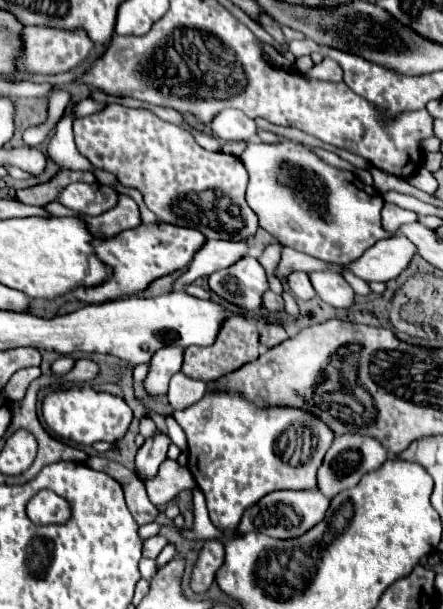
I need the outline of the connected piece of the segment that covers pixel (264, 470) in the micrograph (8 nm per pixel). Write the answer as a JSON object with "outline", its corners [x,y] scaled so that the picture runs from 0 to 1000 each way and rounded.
{"outline":[[[488,627],[470,631],[470,640],[451,660],[415,673],[393,675],[388,683],[420,713],[424,772],[433,775],[447,801],[465,814],[474,854],[506,877],[519,877],[542,860],[542,851],[555,834],[564,834],[591,814],[619,805],[713,801],[713,775],[754,722],[754,709],[727,690],[713,690],[713,683],[686,677],[682,670],[632,670],[632,667],[587,670],[542,644],[515,644],[506,637],[492,637]]]}

